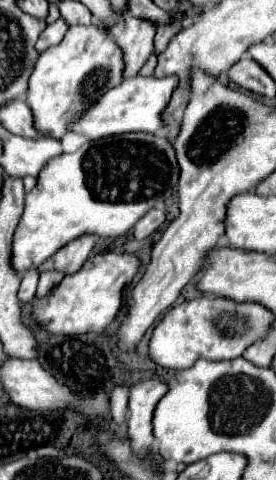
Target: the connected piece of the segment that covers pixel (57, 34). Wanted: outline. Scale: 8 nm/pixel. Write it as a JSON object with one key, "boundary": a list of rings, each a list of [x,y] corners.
{"boundary":[[[59,18],[59,20],[57,20],[57,22],[53,22],[53,24],[49,24],[49,26],[41,32],[41,36],[39,36],[37,44],[35,44],[37,52],[41,54],[41,52],[45,52],[47,48],[51,48],[51,46],[59,44],[59,42],[63,40],[63,36],[65,36],[67,28],[69,28],[69,26],[65,24],[65,20],[63,20],[63,18]]]}

